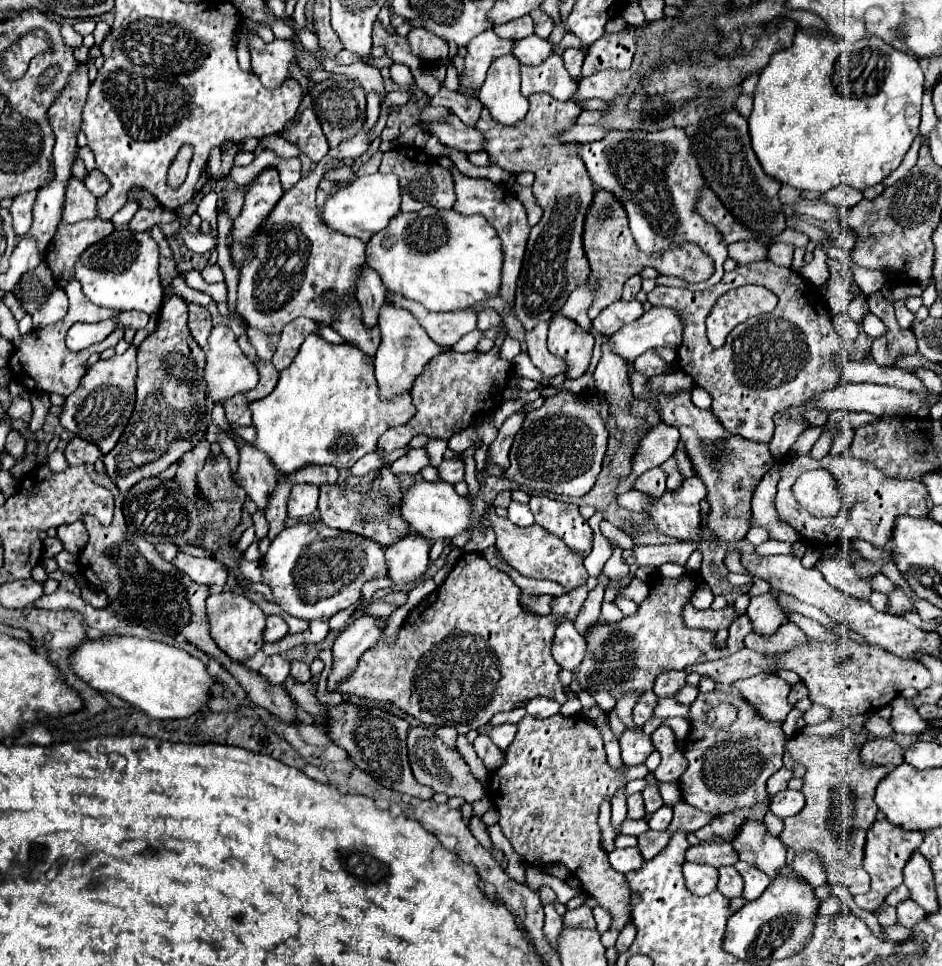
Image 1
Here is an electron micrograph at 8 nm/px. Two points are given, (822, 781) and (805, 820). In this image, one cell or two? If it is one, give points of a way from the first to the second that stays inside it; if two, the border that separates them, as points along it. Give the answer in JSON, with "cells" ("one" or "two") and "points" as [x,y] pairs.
{"cells":"one","points":[[824,803]]}

